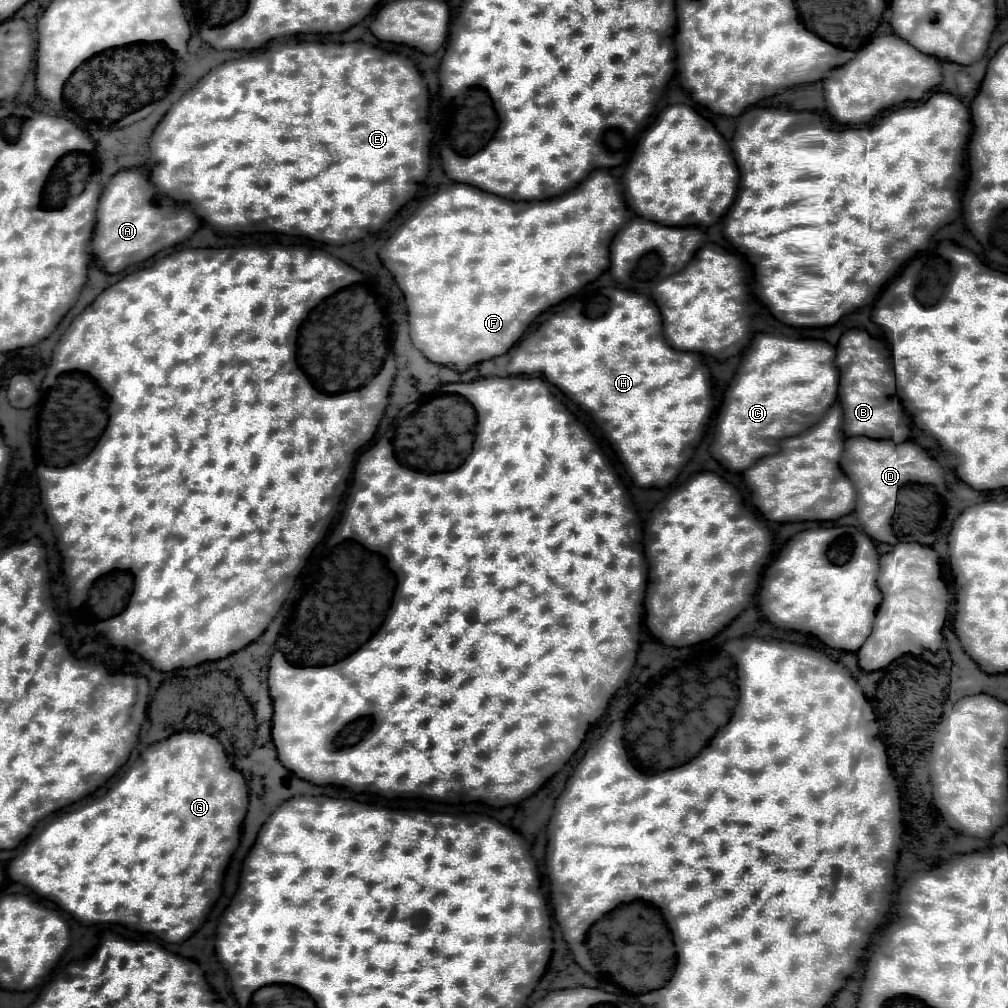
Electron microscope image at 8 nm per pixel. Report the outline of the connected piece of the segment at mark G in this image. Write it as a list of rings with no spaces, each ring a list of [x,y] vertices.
[[[203,731],[175,733],[169,739],[159,741],[155,745],[151,745],[149,749],[145,749],[141,753],[141,757],[137,759],[135,767],[109,793],[106,792],[102,796],[91,794],[53,814],[53,819],[47,823],[45,829],[37,837],[30,837],[21,844],[35,840],[31,845],[27,845],[23,855],[15,857],[9,863],[7,875],[9,875],[11,881],[21,883],[27,889],[37,891],[41,897],[53,901],[63,911],[69,911],[83,925],[119,923],[119,925],[125,925],[125,927],[141,929],[143,933],[151,933],[165,943],[181,943],[181,941],[189,939],[201,927],[201,923],[205,921],[205,917],[211,911],[211,905],[215,903],[217,895],[220,894],[223,871],[239,844],[241,821],[247,813],[248,797],[249,790],[245,785],[243,775],[227,765],[227,755],[225,755],[225,751],[223,751],[223,747],[217,739],[205,735]]]

